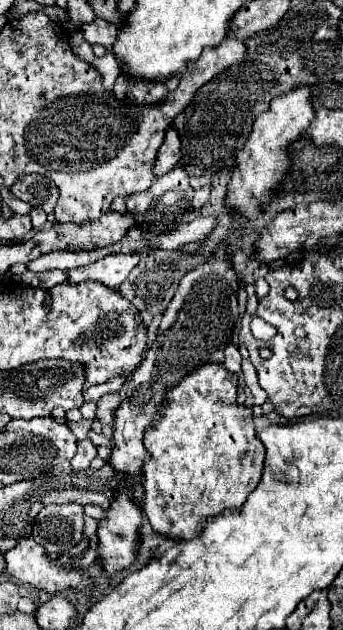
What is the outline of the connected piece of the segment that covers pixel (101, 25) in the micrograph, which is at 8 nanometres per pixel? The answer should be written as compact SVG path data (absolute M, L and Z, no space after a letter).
M97 18L97 20L91 22L91 24L85 24L85 26L81 28L81 32L83 32L83 36L85 36L87 42L91 42L91 44L101 44L101 46L105 46L107 50L113 50L113 44L115 44L115 40L117 40L117 36L119 36L117 26L113 26L111 22L107 22L107 20L103 20L103 18Z

